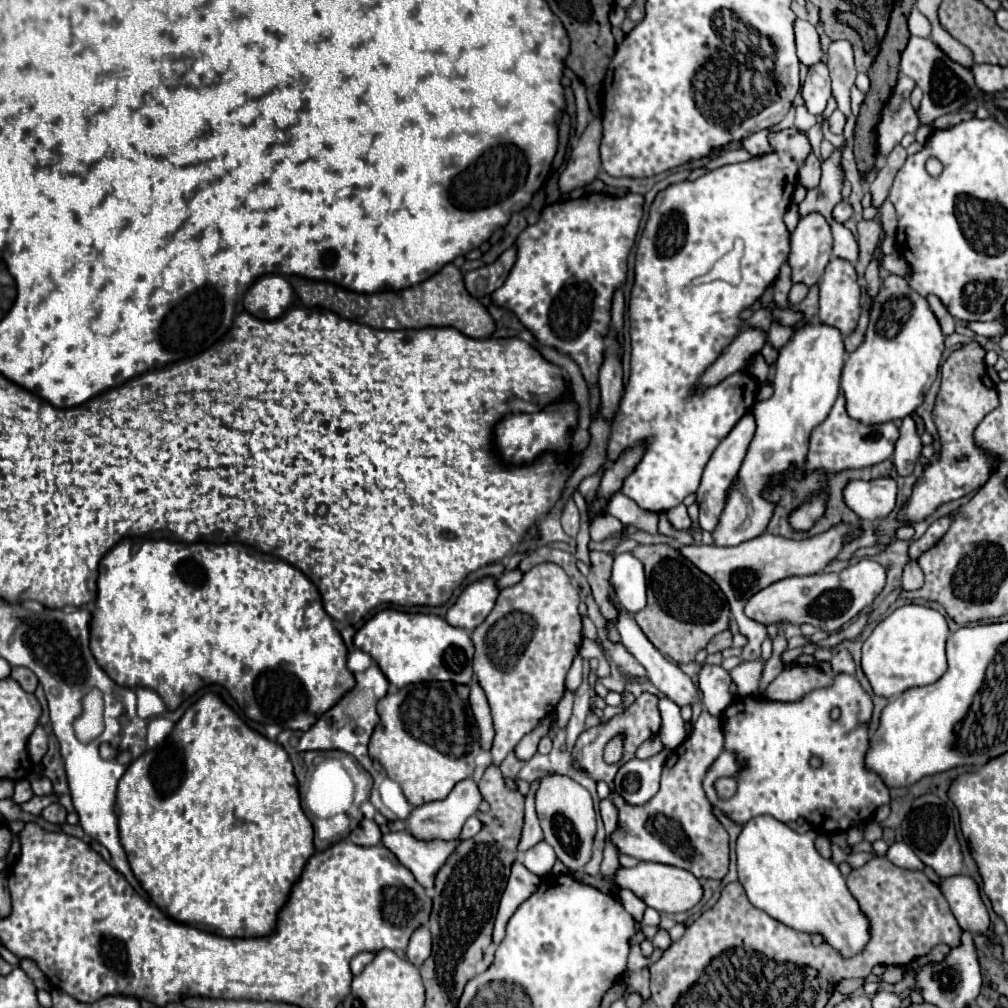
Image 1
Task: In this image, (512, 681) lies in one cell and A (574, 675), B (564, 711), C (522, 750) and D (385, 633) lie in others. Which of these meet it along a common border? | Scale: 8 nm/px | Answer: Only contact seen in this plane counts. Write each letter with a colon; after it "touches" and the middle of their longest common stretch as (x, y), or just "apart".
A: touches (568, 670)
B: touches (559, 701)
C: touches (531, 731)
D: touches (473, 654)

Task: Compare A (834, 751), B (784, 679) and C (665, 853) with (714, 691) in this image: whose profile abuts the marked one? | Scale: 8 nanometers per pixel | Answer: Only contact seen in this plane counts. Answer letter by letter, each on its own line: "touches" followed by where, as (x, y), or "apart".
A: touches (727, 707)
B: apart
C: touches (711, 713)

